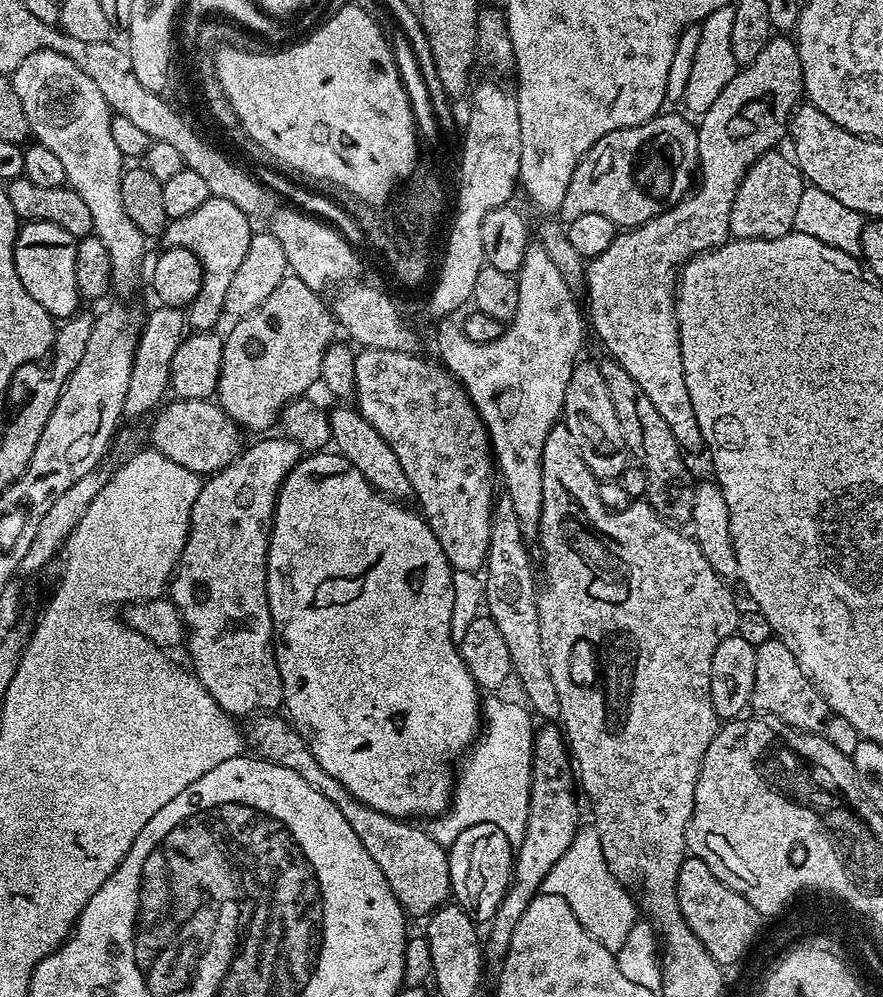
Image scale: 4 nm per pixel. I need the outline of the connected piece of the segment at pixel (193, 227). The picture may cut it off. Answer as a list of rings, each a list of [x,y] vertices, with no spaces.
[[[209,196],[194,214],[186,214],[186,218],[168,221],[168,229],[162,237],[163,243],[169,248],[190,250],[198,262],[202,262],[204,277],[199,300],[188,305],[186,309],[186,324],[192,332],[213,331],[220,316],[225,315],[224,303],[230,290],[230,282],[238,271],[238,266],[246,259],[246,250],[254,235],[253,222],[250,216],[228,202],[226,198]]]

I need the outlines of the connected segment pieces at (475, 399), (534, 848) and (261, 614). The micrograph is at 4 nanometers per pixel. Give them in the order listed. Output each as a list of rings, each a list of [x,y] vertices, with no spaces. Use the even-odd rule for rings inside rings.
[[[539,242],[529,243],[526,258],[522,258],[522,266],[516,276],[516,285],[518,310],[514,318],[507,321],[503,334],[494,338],[494,342],[470,342],[463,327],[457,321],[455,324],[455,319],[444,318],[439,321],[440,329],[436,332],[436,348],[440,351],[439,363],[460,381],[488,430],[488,438],[495,453],[494,460],[498,465],[499,479],[501,476],[508,487],[505,488],[506,494],[510,502],[514,502],[514,514],[518,516],[525,541],[532,542],[537,539],[540,531],[542,458],[546,438],[561,419],[566,385],[570,382],[570,374],[577,359],[575,356],[584,344],[586,320],[582,315],[581,305],[580,308],[576,305],[579,304],[577,297],[573,296],[566,282],[562,282],[562,274],[558,274],[554,262],[550,262],[546,250]]]
[[[546,724],[537,729],[532,750],[531,798],[525,836],[517,847],[514,856],[513,881],[492,921],[489,921],[482,947],[486,976],[489,981],[500,979],[505,954],[509,950],[514,928],[530,902],[539,895],[542,884],[558,860],[564,856],[580,827],[578,804],[574,798],[574,776],[570,768],[570,752],[563,731],[554,724]]]
[[[260,438],[257,444],[252,444],[243,449],[240,455],[237,456],[234,462],[230,462],[226,465],[226,467],[221,470],[221,472],[211,473],[201,483],[200,485],[200,493],[198,494],[198,498],[194,498],[194,506],[192,507],[192,513],[190,514],[190,522],[188,523],[188,537],[186,538],[186,546],[182,550],[182,554],[180,555],[180,563],[176,565],[176,571],[170,581],[170,599],[172,605],[180,611],[181,616],[184,618],[184,627],[186,629],[186,648],[189,648],[192,651],[192,664],[190,663],[191,671],[194,673],[197,680],[199,680],[200,685],[205,688],[206,691],[210,693],[210,695],[216,699],[216,705],[219,706],[222,712],[228,713],[229,717],[237,718],[236,716],[244,716],[243,718],[251,717],[253,714],[263,713],[265,710],[276,710],[283,705],[284,702],[284,683],[282,682],[282,678],[280,677],[280,671],[278,670],[278,666],[276,665],[276,654],[274,651],[274,637],[272,634],[272,619],[270,618],[270,606],[268,605],[268,595],[266,594],[266,574],[268,573],[268,534],[272,527],[272,519],[274,518],[274,510],[276,509],[276,496],[280,492],[280,487],[282,486],[282,482],[286,477],[290,474],[290,470],[295,466],[296,463],[302,458],[302,453],[300,451],[300,447],[296,445],[293,440],[289,440],[287,438],[279,438],[280,440],[264,440],[268,438]]]

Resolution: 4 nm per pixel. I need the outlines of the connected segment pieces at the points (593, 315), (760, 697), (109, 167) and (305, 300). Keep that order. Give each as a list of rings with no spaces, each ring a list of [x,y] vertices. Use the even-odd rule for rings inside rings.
[[[784,34],[773,35],[768,44],[762,46],[762,54],[758,54],[758,58],[754,58],[754,62],[743,65],[737,71],[736,76],[730,78],[730,82],[726,82],[726,86],[722,86],[722,94],[718,94],[718,99],[714,102],[714,106],[710,106],[710,110],[706,110],[699,117],[696,129],[696,153],[700,163],[698,165],[698,179],[695,181],[692,191],[683,200],[678,201],[670,210],[650,218],[650,222],[639,224],[637,228],[621,231],[614,238],[614,242],[610,242],[610,246],[606,246],[606,250],[602,250],[602,254],[598,254],[595,260],[589,260],[586,264],[586,301],[588,300],[586,316],[590,321],[591,331],[592,328],[596,331],[596,336],[600,339],[601,346],[608,351],[605,353],[615,360],[622,370],[626,370],[626,374],[630,374],[630,378],[634,378],[634,382],[638,382],[638,386],[642,386],[642,394],[646,394],[646,398],[650,398],[650,402],[654,402],[654,410],[658,410],[658,414],[662,414],[666,426],[670,426],[670,434],[674,434],[674,438],[680,443],[681,449],[685,453],[701,451],[704,448],[704,439],[702,438],[702,430],[698,430],[698,418],[694,414],[694,405],[690,403],[690,390],[686,390],[686,374],[682,370],[682,350],[680,349],[680,335],[678,334],[676,305],[674,303],[674,289],[678,283],[678,270],[683,269],[684,265],[693,256],[700,256],[703,252],[710,252],[713,248],[718,248],[720,245],[728,243],[730,239],[730,210],[732,209],[738,186],[748,172],[748,167],[762,154],[773,151],[779,145],[776,143],[783,136],[787,137],[789,135],[792,113],[796,111],[804,96],[804,75],[802,74],[800,58],[801,56],[796,49],[795,39],[789,38]]]
[[[775,638],[755,647],[757,665],[751,707],[757,708],[757,713],[778,718],[782,723],[800,732],[819,733],[828,723],[830,713],[822,694],[818,694],[818,690],[814,690],[812,683],[802,674],[802,670],[798,670],[794,654],[790,654],[783,642]]]
[[[35,52],[11,73],[14,94],[26,110],[35,143],[50,150],[66,169],[67,187],[73,188],[86,202],[92,219],[92,231],[110,250],[112,283],[118,289],[133,286],[144,256],[146,237],[130,222],[122,206],[122,178],[126,158],[118,150],[112,133],[113,111],[98,90],[97,82],[57,52]]]
[[[286,275],[278,286],[270,293],[270,298],[258,306],[249,316],[241,316],[236,324],[229,330],[228,336],[223,337],[224,349],[222,350],[222,366],[218,386],[214,393],[215,403],[230,417],[233,422],[239,424],[241,429],[256,434],[264,434],[268,427],[275,425],[280,419],[280,412],[292,400],[299,400],[312,383],[320,380],[320,367],[323,355],[327,348],[337,339],[338,325],[332,314],[331,307],[324,304],[325,297],[316,292],[302,278],[294,275]]]

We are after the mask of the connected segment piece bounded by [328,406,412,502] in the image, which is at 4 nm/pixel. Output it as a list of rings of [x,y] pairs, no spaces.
[[[338,407],[342,408],[331,409],[328,412],[328,422],[332,431],[331,443],[335,451],[346,457],[354,466],[354,470],[358,470],[358,474],[362,474],[362,478],[366,478],[366,482],[370,482],[370,486],[380,495],[397,502],[407,501],[412,496],[410,478],[406,478],[406,470],[402,470],[398,457],[394,450],[390,450],[386,438],[382,438],[382,434],[378,434],[378,430],[374,430],[374,426],[370,426],[370,422],[366,422],[364,415],[355,407]]]

